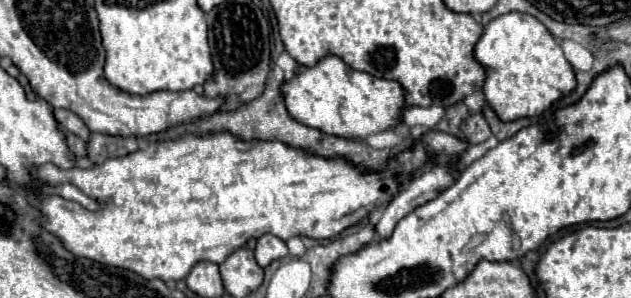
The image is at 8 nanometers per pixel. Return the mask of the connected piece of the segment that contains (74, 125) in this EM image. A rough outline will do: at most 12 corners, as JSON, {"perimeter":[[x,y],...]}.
{"perimeter":[[54,109],[58,125],[82,141],[90,129],[68,109]]}

